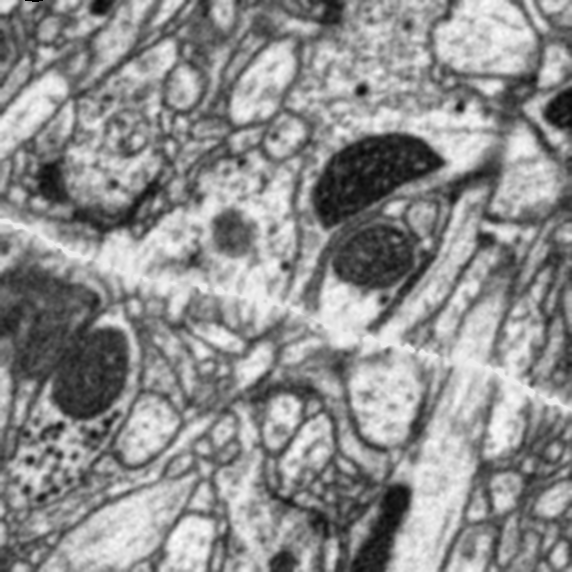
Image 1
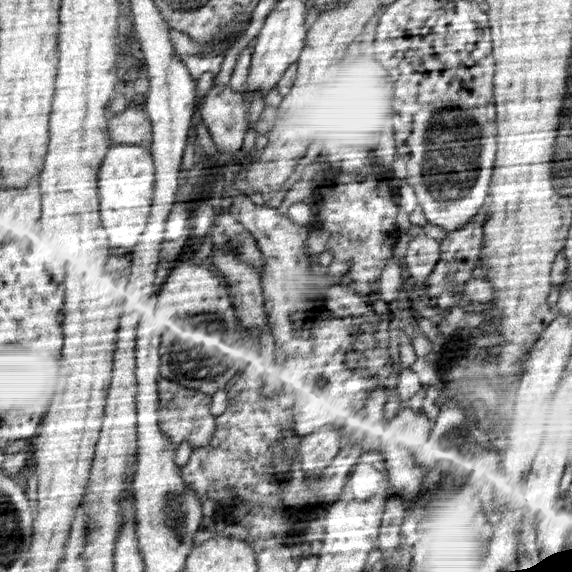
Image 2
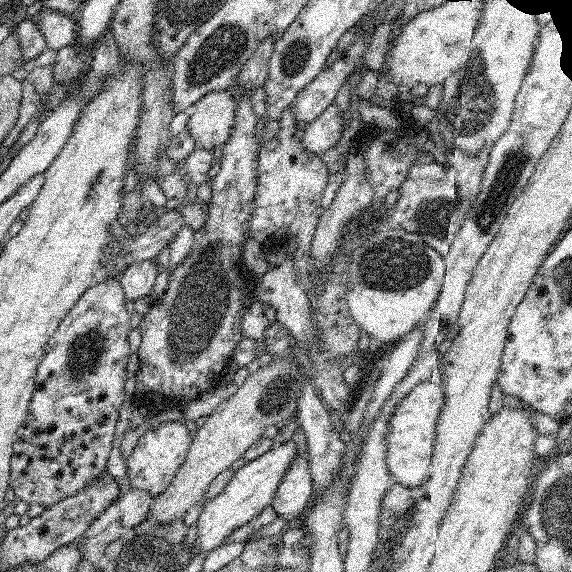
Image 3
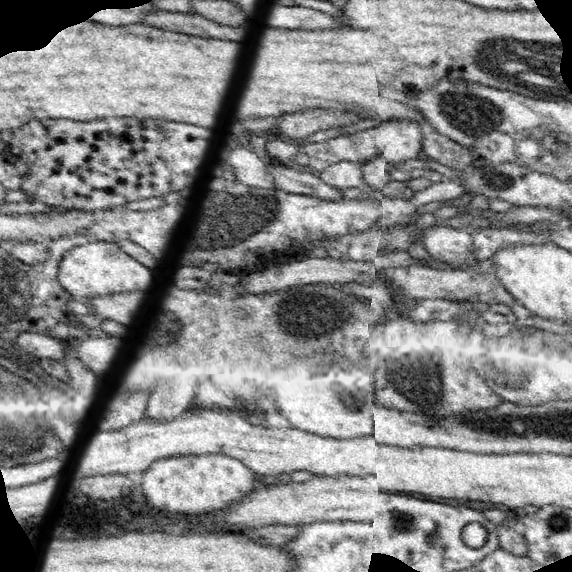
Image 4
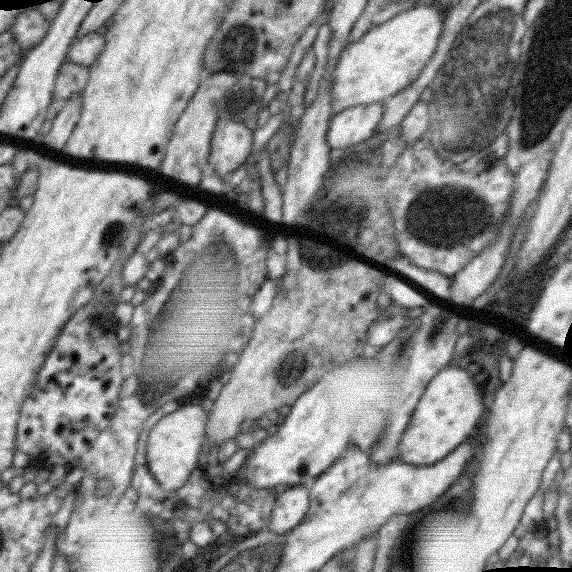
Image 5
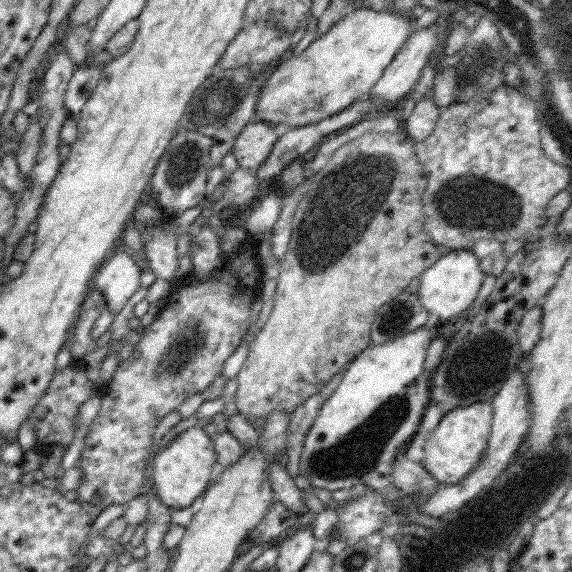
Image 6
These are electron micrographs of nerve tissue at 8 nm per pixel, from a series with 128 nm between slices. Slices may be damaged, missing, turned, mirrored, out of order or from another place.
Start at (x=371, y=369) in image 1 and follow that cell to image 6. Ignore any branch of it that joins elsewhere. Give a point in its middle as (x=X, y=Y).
(x=455, y=450)

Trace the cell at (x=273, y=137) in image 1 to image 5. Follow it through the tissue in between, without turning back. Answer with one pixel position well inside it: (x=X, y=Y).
(x=350, y=127)

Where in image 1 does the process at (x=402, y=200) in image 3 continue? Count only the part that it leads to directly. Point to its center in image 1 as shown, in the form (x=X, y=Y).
(x=421, y=218)

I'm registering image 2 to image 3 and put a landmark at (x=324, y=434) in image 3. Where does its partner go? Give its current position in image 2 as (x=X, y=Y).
(x=200, y=162)

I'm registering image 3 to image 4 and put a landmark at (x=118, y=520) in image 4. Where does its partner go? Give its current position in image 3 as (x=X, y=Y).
(x=428, y=528)

